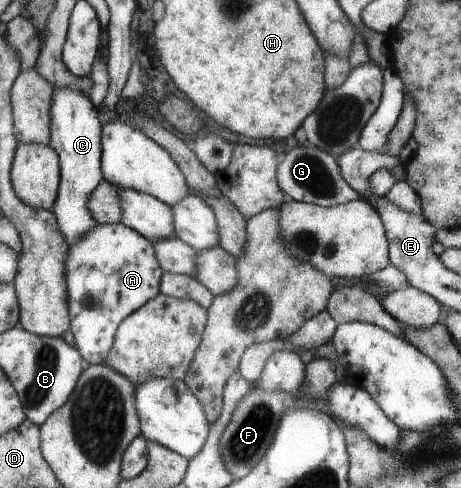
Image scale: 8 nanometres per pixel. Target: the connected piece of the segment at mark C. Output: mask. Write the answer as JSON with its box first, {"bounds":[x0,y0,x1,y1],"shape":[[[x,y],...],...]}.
{"bounds":[52,88,105,246],"shape":[[[64,88],[56,91],[53,108],[53,141],[52,146],[61,155],[63,166],[61,193],[54,212],[58,215],[62,232],[68,238],[70,246],[82,242],[96,226],[100,226],[97,215],[90,207],[94,192],[104,184],[104,137],[105,123],[102,122],[99,106],[89,94],[78,88]]]}

